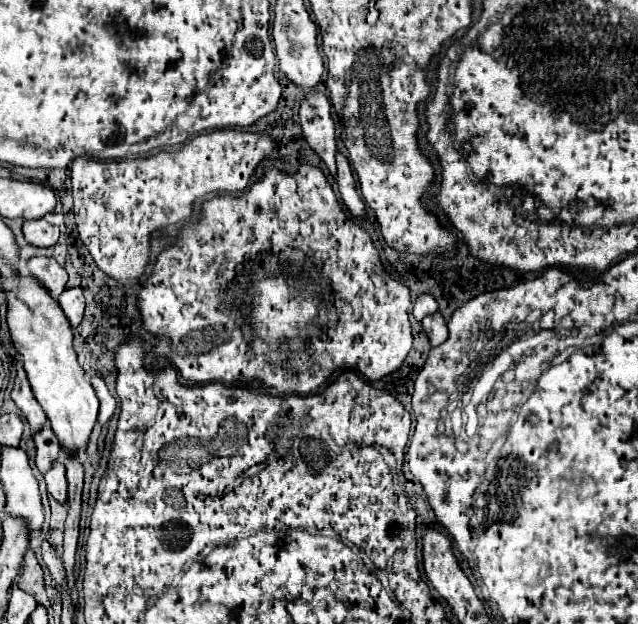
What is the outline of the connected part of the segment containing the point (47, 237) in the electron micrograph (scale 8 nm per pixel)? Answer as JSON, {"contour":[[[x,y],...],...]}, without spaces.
{"contour":[[[44,218],[24,222],[22,232],[24,232],[24,238],[32,246],[48,248],[48,246],[54,246],[58,242],[58,228],[54,224],[50,224],[50,222],[46,222]]]}

